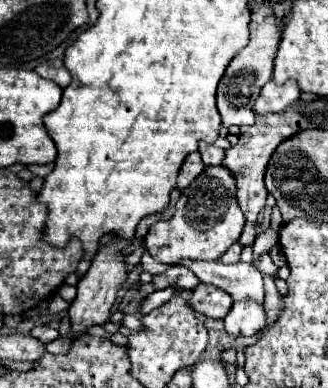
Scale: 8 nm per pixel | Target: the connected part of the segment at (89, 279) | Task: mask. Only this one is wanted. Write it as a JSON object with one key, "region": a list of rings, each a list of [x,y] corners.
{"region":[[[109,243],[105,247],[99,249],[99,253],[95,255],[95,259],[91,261],[89,271],[81,277],[81,281],[77,283],[77,297],[69,307],[69,317],[71,317],[71,337],[57,337],[55,341],[47,343],[47,351],[49,353],[67,353],[71,343],[75,339],[79,339],[79,335],[85,335],[89,327],[93,325],[105,325],[111,319],[111,307],[115,303],[115,295],[117,291],[123,287],[127,275],[125,275],[125,263],[119,261],[121,251],[115,243]]]}

